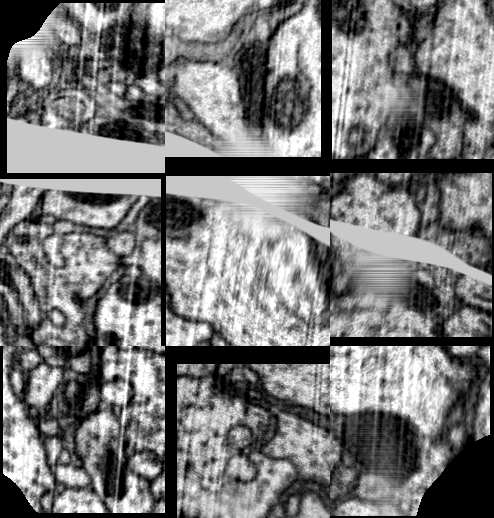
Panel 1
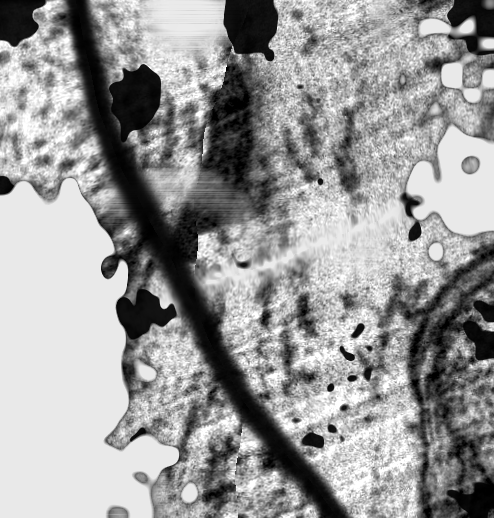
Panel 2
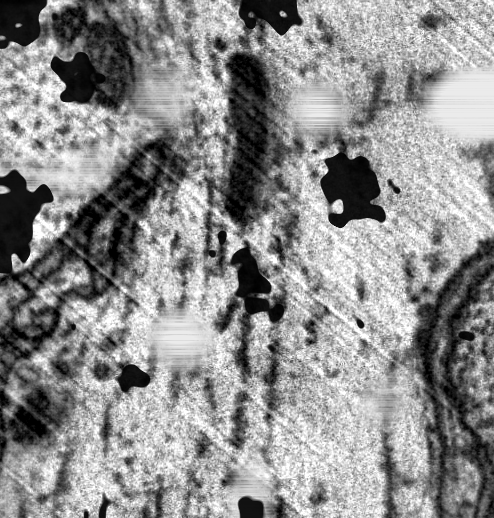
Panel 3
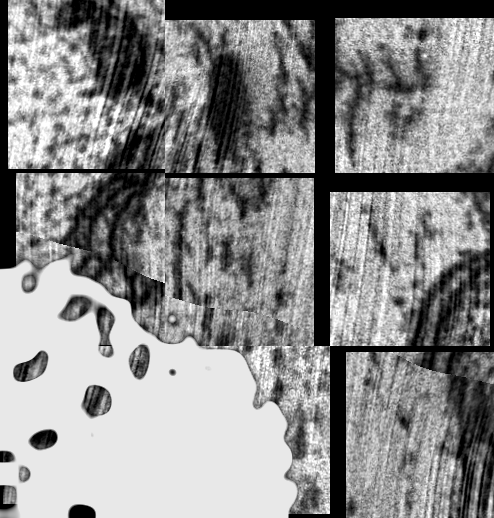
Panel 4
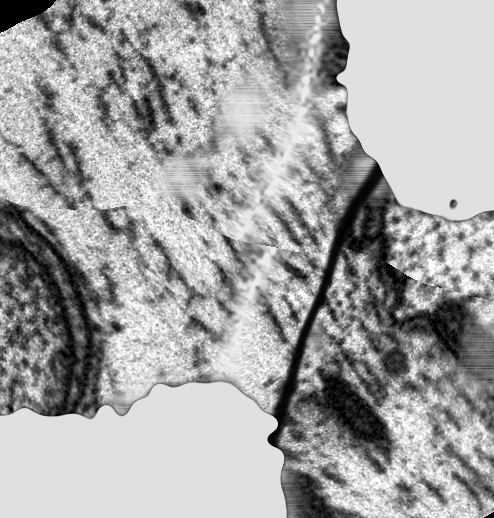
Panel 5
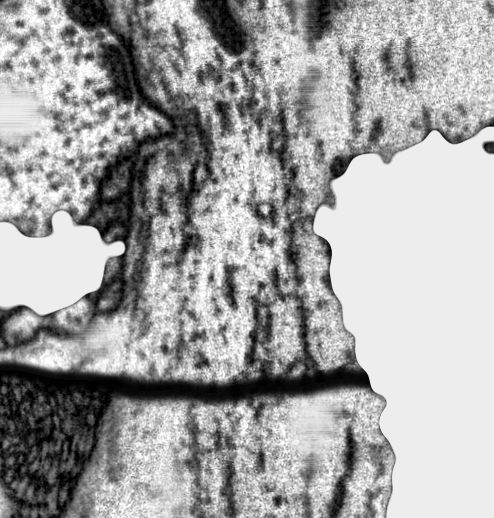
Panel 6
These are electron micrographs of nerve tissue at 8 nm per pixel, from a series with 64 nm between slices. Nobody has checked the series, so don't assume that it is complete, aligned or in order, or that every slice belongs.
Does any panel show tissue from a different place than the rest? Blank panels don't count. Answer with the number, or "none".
1

